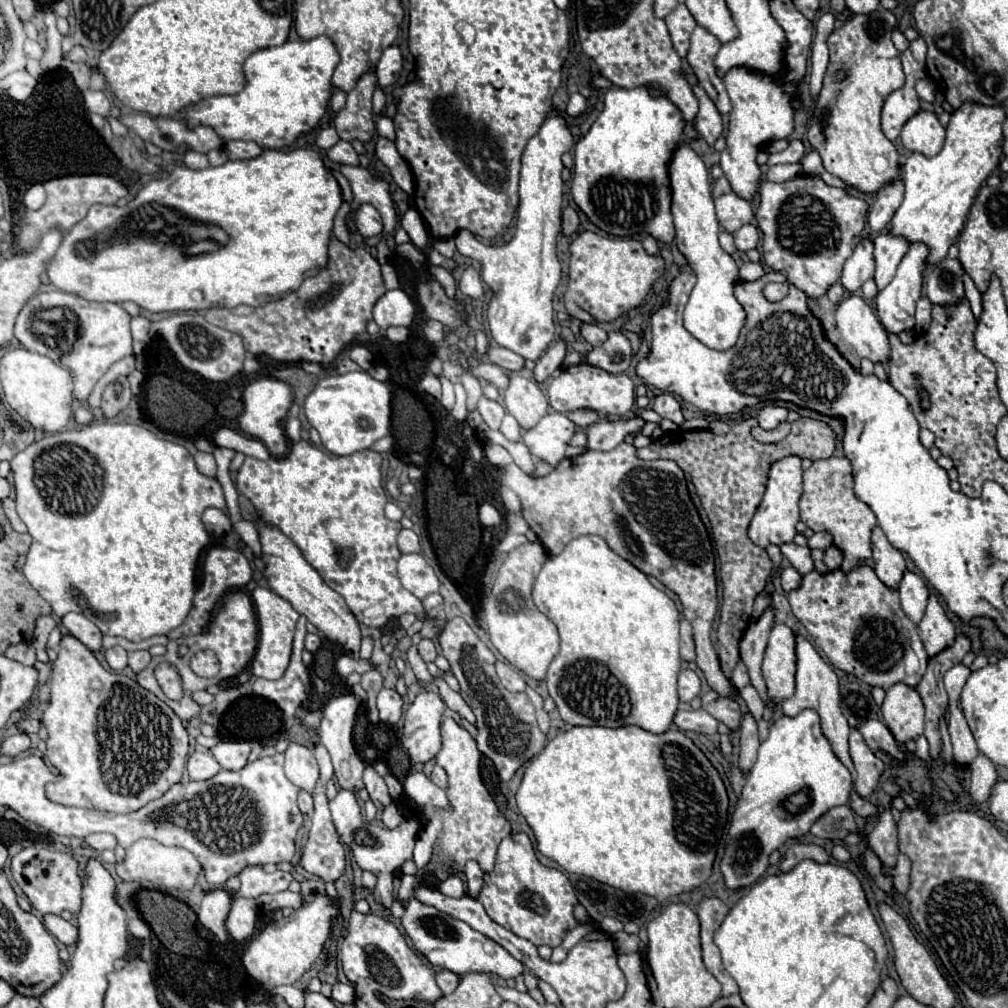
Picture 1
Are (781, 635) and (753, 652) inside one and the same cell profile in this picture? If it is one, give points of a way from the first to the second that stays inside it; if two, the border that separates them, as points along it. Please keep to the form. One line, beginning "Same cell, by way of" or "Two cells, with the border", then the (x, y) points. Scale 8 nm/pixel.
Two cells, with the border (775, 624), (770, 633), (761, 664), (761, 672), (767, 687), (767, 696), (775, 704)

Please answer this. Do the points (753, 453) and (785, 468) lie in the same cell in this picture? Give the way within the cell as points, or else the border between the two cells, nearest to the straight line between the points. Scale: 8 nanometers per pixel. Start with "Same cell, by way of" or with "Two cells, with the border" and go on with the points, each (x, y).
Two cells, with the border (750, 540), (747, 530), (766, 492), (770, 467), (776, 461), (784, 459), (784, 457), (796, 456), (800, 457), (801, 460)

